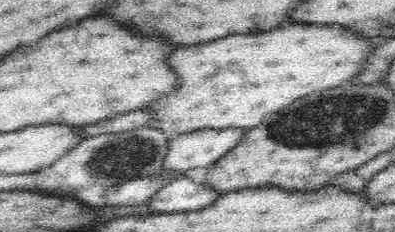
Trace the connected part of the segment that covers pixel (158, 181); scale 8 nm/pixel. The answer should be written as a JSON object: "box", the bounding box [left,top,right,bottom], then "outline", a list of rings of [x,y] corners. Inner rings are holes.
{"box":[105,169,185,206],"outline":[[[162,169],[156,175],[124,181],[109,187],[105,194],[107,206],[147,206],[147,202],[159,193],[167,184],[185,177],[185,171]]]}

